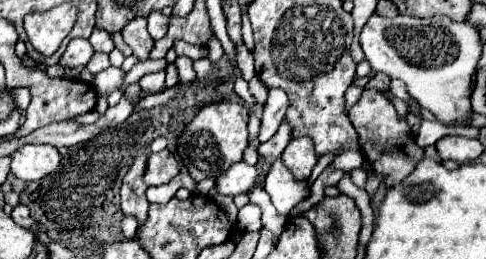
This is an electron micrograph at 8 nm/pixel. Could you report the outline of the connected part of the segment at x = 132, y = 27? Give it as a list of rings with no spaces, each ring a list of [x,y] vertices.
[[[135,18],[131,24],[123,28],[123,40],[133,48],[133,56],[139,62],[149,60],[149,52],[153,50],[153,40],[147,32],[147,20],[145,18]]]

